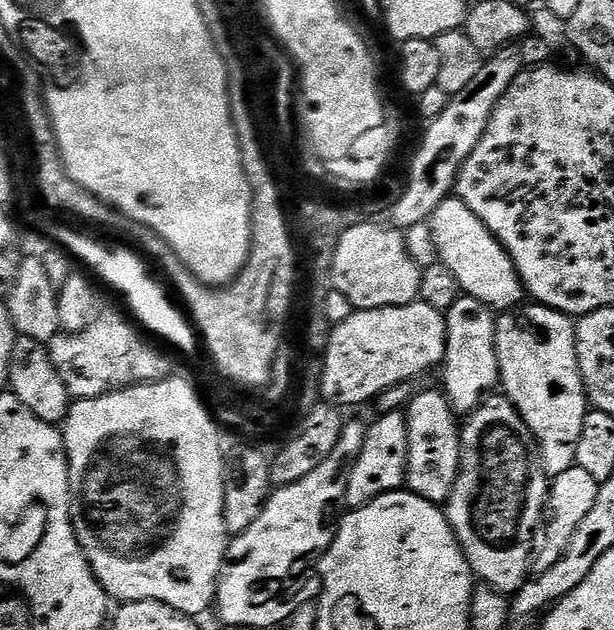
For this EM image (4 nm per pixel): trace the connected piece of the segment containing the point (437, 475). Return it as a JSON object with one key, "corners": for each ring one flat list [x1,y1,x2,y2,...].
{"corners":[[420,390,404,409,408,426,408,462,406,463,405,487,412,494,439,506,449,501,456,486,460,470,460,431,459,417,446,401,445,391,426,392]]}

